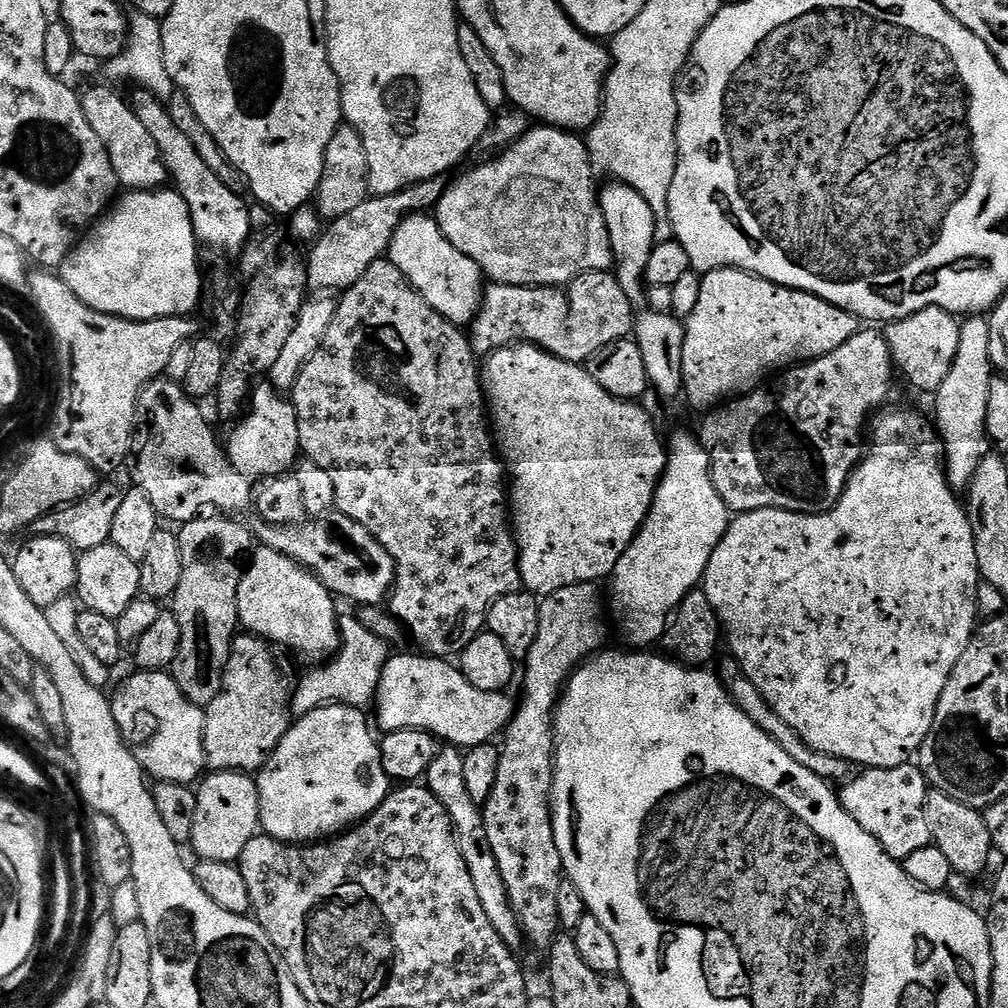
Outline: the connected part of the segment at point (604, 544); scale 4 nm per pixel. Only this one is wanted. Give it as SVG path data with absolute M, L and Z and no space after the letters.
M518 343L507 344L505 348L500 348L498 351L493 352L491 356L487 357L485 367L482 372L482 383L484 385L484 394L486 397L486 412L490 417L490 428L494 433L494 444L498 449L498 455L506 469L507 479L510 481L510 520L514 525L514 535L516 538L516 547L520 549L520 583L527 591L531 592L537 598L543 598L554 594L554 590L562 590L571 584L590 584L593 582L600 582L600 579L611 577L614 566L618 566L618 558L622 558L622 554L630 546L630 542L634 542L634 538L638 534L638 530L646 522L650 506L656 497L656 487L660 485L660 477L664 475L664 468L668 465L668 454L666 451L665 441L660 441L660 436L656 433L657 422L654 416L647 413L646 410L640 408L639 403L631 400L616 400L610 394L606 394L606 390L602 390L602 386L598 386L598 382L594 382L594 378L588 376L587 367L579 364L571 364L565 360L559 360L557 356L552 356L548 352L544 352L541 348L535 348L532 344Z

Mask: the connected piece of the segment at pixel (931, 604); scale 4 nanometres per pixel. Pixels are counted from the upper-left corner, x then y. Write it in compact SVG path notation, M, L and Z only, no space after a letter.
M896 408L893 412L888 411L889 410L881 411L879 415L871 421L870 432L872 428L872 449L869 450L868 457L866 457L865 460L863 457L863 459L853 467L852 477L848 480L846 490L842 494L842 498L833 508L828 512L819 512L818 514L787 512L781 508L763 508L762 510L754 510L753 512L739 513L739 515L729 523L726 534L722 538L722 542L718 542L714 554L710 554L710 562L706 566L702 581L702 587L706 594L706 598L710 602L710 606L714 606L716 616L720 619L720 626L723 635L726 637L726 644L732 647L731 655L739 662L740 668L744 671L744 674L752 679L754 686L758 686L762 698L766 698L766 702L770 702L770 706L778 714L778 718L784 719L789 726L794 726L794 730L802 738L802 742L806 742L814 750L818 750L822 754L830 754L834 758L842 758L848 761L849 765L859 766L861 769L897 768L898 766L909 763L909 761L919 753L920 747L924 745L926 734L930 734L930 726L934 722L938 698L942 698L942 690L946 690L946 682L950 678L954 666L958 666L958 658L962 658L962 654L966 654L966 646L972 641L973 635L977 631L978 609L976 606L976 591L982 582L980 571L978 570L978 554L974 554L972 524L968 521L968 513L965 505L962 503L961 497L960 500L956 497L959 496L957 489L953 488L948 480L946 461L942 455L942 445L938 439L938 433L935 427L930 423L929 417L927 420L920 412L907 412L904 408Z

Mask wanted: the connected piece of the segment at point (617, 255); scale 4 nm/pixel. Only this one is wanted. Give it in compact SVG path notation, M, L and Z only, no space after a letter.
M608 182L605 188L601 187L598 192L600 209L604 215L604 225L610 234L610 250L612 251L612 263L616 280L626 290L626 298L634 302L640 302L646 289L644 271L646 262L650 262L652 249L658 243L656 236L656 224L658 218L642 194L630 186L619 182Z

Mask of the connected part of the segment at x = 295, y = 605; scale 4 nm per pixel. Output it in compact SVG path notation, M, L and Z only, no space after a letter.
M263 546L255 549L238 586L238 614L243 631L304 656L327 657L337 651L340 626L335 603L332 593L313 572L286 558L286 554Z

